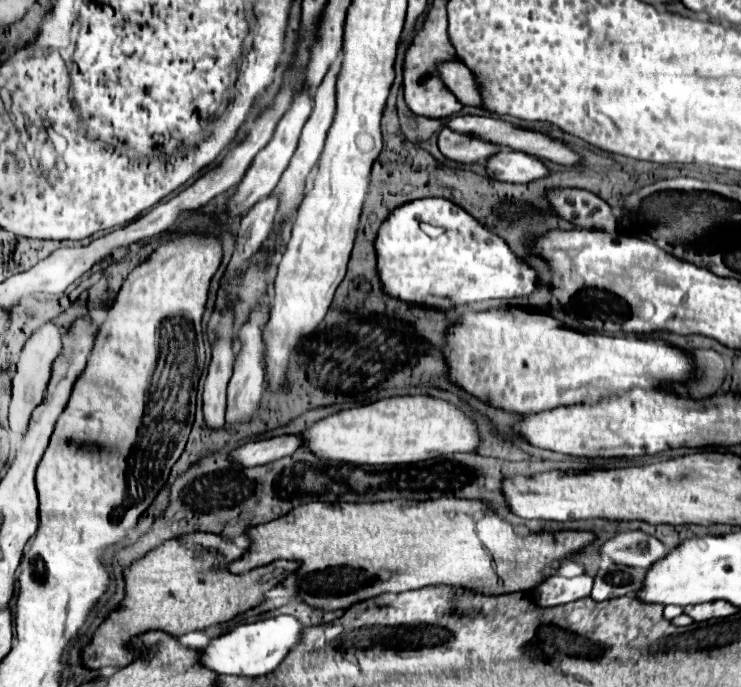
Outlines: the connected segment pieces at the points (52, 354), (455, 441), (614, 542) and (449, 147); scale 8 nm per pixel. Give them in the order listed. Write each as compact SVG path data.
M46 322L38 332L34 332L22 348L22 354L18 360L18 370L12 378L12 402L10 402L10 428L18 436L24 436L32 410L44 398L44 390L50 380L50 366L52 366L54 358L60 354L60 348L62 348L62 334L60 334L60 328L54 326L52 322Z
M396 396L396 398L382 398L372 404L340 410L314 422L312 426L304 428L300 434L302 448L312 452L320 460L334 460L334 462L348 462L356 466L374 466L374 464L412 464L420 460L428 460L432 456L442 456L450 452L474 452L478 446L476 426L470 418L464 416L456 406L424 396Z
M640 530L632 532L618 532L610 540L602 542L598 554L608 556L616 564L632 566L632 568L648 568L656 560L668 554L668 548Z
M442 128L442 132L438 134L438 148L446 158L454 162L478 162L478 164L484 164L488 156L500 150L494 144L488 144L472 136L456 134L448 128Z

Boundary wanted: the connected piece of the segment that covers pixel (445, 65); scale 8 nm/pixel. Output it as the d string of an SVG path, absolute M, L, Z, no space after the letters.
M458 60L452 62L442 62L438 68L438 76L444 82L444 86L450 88L450 92L464 104L464 106L480 106L480 94L476 90L476 78L472 72L460 64Z

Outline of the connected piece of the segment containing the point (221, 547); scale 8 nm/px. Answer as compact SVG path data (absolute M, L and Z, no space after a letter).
M204 532L184 534L152 548L144 558L134 560L122 568L124 574L124 600L112 610L94 632L92 640L82 648L80 658L88 670L104 666L124 668L134 660L134 652L128 650L128 640L148 630L162 630L170 636L180 636L194 630L204 630L212 624L232 620L236 614L254 608L262 594L274 588L288 572L294 572L294 562L272 562L262 568L254 568L244 574L230 574L226 564L242 556L246 548L236 548L220 536L208 536Z

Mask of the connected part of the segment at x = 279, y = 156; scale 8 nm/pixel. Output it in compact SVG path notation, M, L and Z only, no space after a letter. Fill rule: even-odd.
M300 84L300 86L298 86L298 92L296 92L296 96L294 96L294 102L292 102L290 110L288 110L288 112L282 116L282 120L278 122L272 140L268 142L266 148L262 148L262 150L256 154L252 166L248 168L246 176L244 176L242 182L238 184L236 194L230 198L228 210L230 210L232 216L242 216L242 214L246 214L260 198L266 198L266 196L276 188L276 184L278 184L282 172L286 170L286 166L288 166L288 162L290 162L290 158L292 158L292 154L294 154L294 150L296 150L296 144L298 144L302 126L306 124L310 112L312 112L312 94Z

